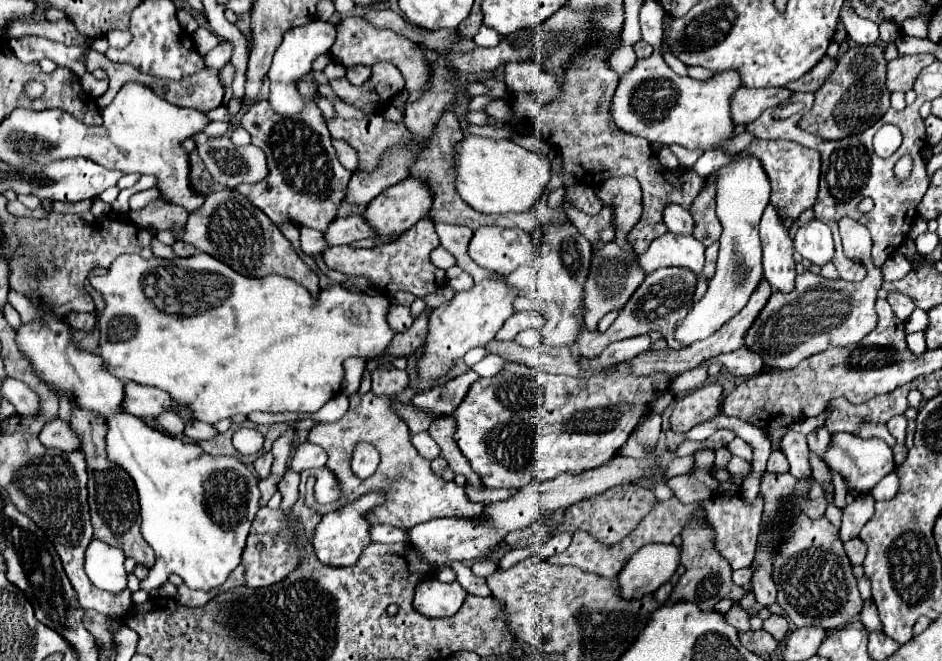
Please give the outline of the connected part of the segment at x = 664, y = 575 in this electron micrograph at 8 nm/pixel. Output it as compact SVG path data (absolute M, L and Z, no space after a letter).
M650 543L636 551L628 565L620 571L620 595L626 599L654 593L676 573L680 565L680 547L674 543Z

